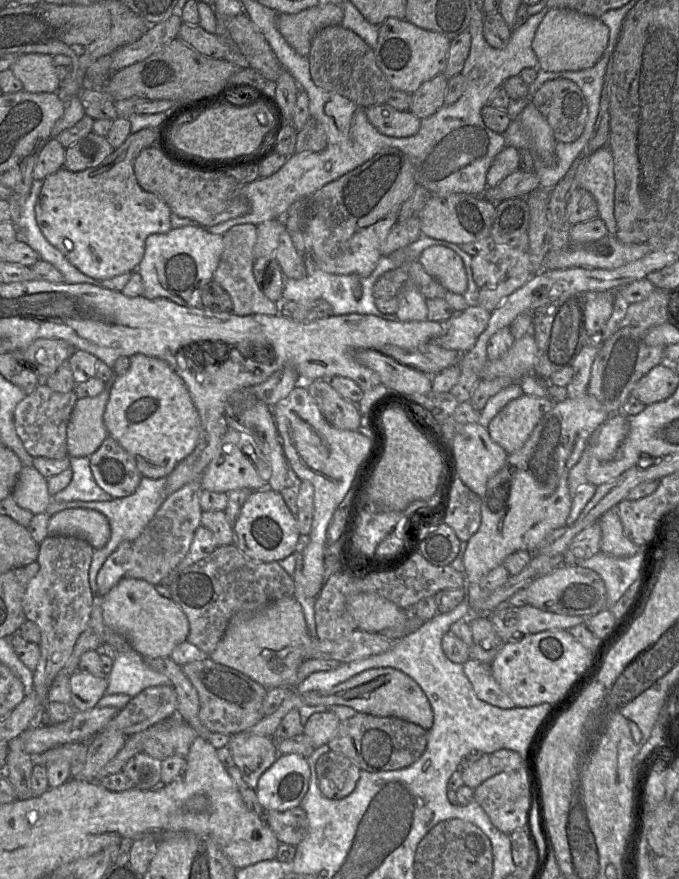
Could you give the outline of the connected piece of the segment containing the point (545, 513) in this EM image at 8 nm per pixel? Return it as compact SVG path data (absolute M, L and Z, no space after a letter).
M588 393L577 399L567 398L554 404L525 444L508 455L503 468L487 483L480 527L467 541L463 556L467 583L502 565L514 552L536 552L552 531L565 525L572 508L569 472L580 459L593 432L610 416L606 408Z

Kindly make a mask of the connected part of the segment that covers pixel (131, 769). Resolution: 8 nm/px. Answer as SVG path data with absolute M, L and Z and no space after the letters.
M140 752L131 757L122 773L133 783L133 789L150 790L161 781L161 760Z

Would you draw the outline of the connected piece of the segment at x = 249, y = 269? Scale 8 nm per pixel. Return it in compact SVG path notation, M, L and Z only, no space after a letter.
M240 224L233 226L223 235L224 248L212 280L217 282L231 297L232 313L239 316L251 314L279 314L279 303L268 299L259 288L253 275L253 247L257 239L257 225Z

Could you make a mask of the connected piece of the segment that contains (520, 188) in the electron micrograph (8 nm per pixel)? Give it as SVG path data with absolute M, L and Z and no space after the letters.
M521 168L514 171L494 187L487 187L483 198L496 204L514 197L526 197L539 187L535 171L524 171Z

